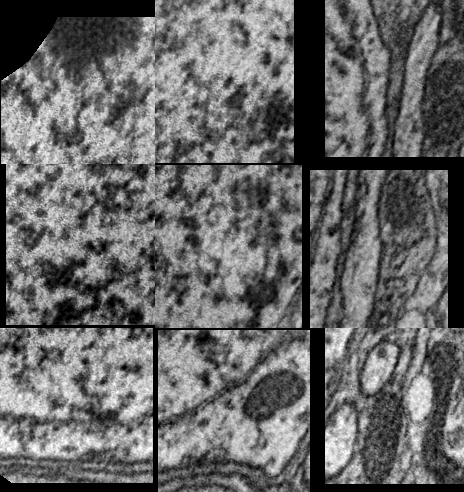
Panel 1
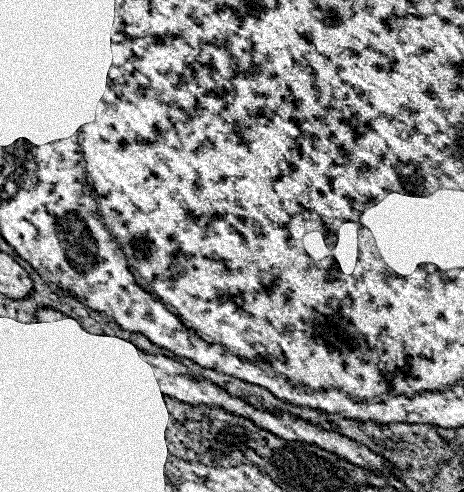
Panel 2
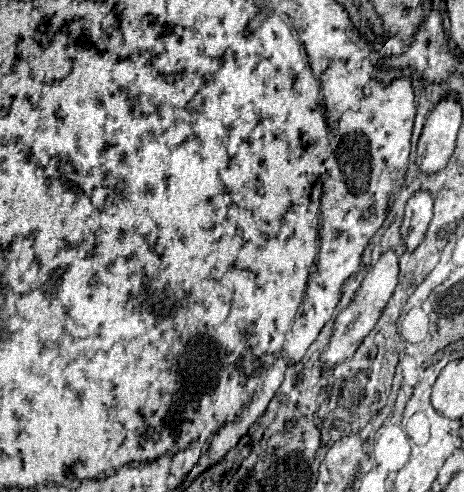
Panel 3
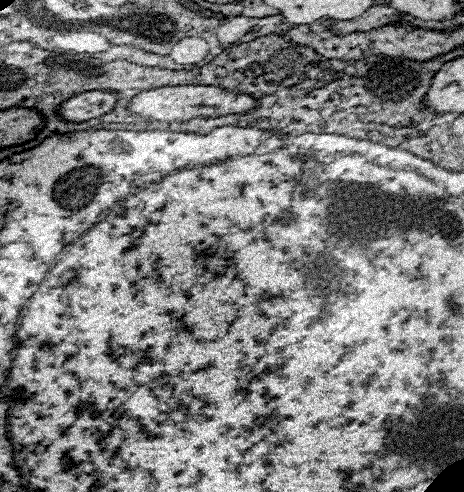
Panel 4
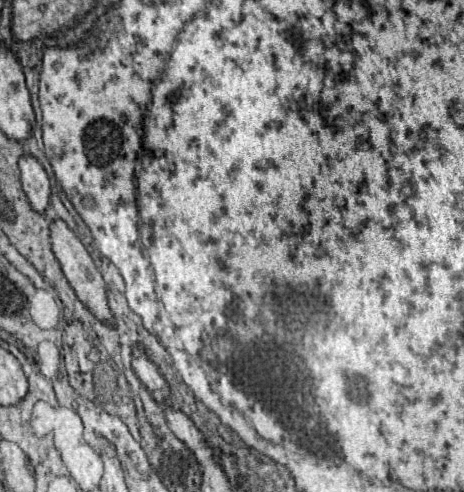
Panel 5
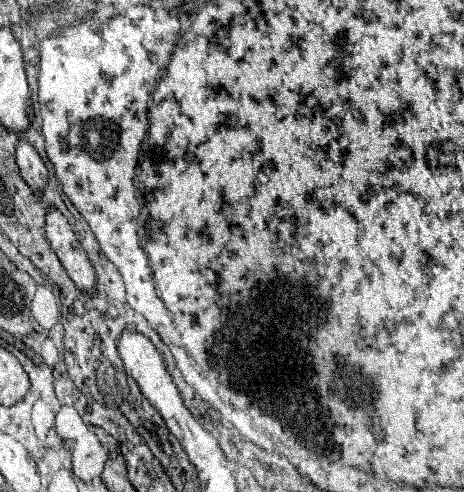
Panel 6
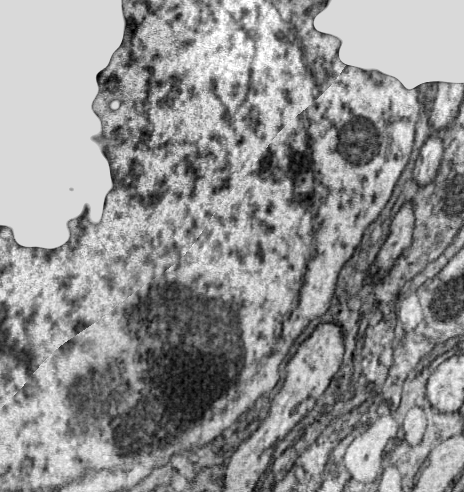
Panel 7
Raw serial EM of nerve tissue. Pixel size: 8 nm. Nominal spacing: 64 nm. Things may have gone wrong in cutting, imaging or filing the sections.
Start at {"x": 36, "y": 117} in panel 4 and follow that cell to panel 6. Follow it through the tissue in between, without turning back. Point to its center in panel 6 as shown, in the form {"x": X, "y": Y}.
{"x": 2, "y": 54}

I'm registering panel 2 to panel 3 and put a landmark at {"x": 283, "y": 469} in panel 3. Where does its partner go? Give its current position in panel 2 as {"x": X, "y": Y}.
{"x": 300, "y": 455}

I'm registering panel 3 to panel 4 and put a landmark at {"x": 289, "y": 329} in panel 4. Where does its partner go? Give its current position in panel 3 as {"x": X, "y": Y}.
{"x": 136, "y": 241}

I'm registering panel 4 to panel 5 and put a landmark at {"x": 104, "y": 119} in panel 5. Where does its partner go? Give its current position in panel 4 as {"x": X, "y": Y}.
{"x": 56, "y": 202}

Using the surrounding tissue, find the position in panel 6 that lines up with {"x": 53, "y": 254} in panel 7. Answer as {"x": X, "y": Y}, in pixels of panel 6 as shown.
{"x": 418, "y": 262}

